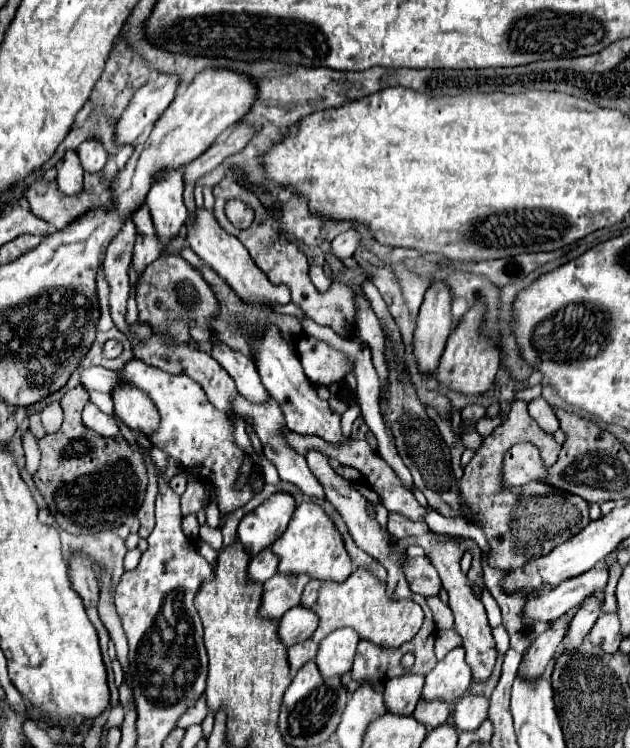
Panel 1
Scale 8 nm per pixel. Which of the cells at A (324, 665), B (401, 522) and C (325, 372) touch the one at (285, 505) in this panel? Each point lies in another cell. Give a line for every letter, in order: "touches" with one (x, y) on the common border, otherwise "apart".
A: apart
B: apart
C: apart

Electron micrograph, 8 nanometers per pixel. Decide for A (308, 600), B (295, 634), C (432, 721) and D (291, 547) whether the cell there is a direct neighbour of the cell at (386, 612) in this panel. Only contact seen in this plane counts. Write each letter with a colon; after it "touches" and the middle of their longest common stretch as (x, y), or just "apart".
A: touches (317, 594)
B: touches (318, 623)
C: apart
D: touches (341, 581)

